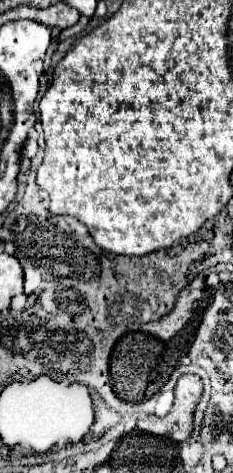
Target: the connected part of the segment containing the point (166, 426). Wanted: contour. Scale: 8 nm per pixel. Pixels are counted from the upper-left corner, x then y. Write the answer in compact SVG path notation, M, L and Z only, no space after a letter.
M182 374L174 388L174 404L168 416L142 418L138 420L138 430L156 436L170 438L174 442L184 442L192 434L192 412L202 394L202 380L196 374Z

